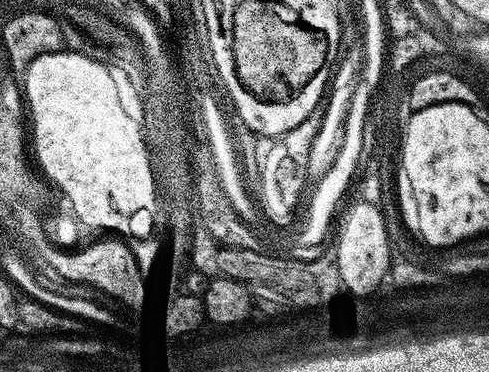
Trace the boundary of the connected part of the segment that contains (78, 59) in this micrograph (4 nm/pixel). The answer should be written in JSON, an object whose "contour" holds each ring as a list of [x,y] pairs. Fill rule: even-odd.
{"contour":[[[67,51],[41,54],[32,59],[26,68],[26,74],[21,81],[22,88],[25,90],[25,105],[31,108],[31,125],[35,128],[35,158],[37,165],[47,165],[47,170],[42,174],[44,178],[55,177],[55,183],[63,185],[63,189],[69,189],[75,201],[75,210],[80,216],[80,223],[93,224],[100,227],[113,227],[125,231],[125,235],[131,239],[146,234],[147,224],[151,222],[151,198],[147,195],[147,176],[145,175],[145,162],[143,152],[137,147],[135,134],[139,128],[133,121],[123,113],[118,103],[117,91],[114,90],[114,83],[109,77],[107,66],[96,58],[88,56],[86,52],[67,53]]]}

